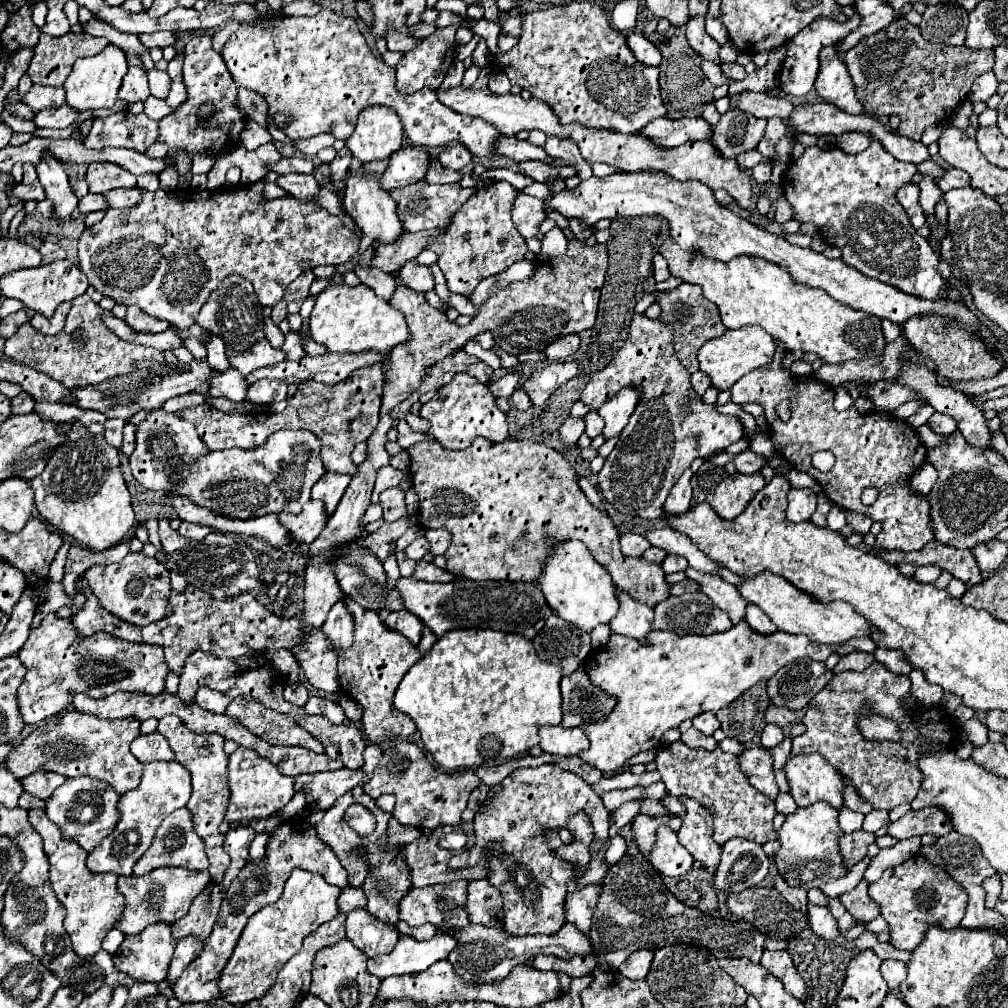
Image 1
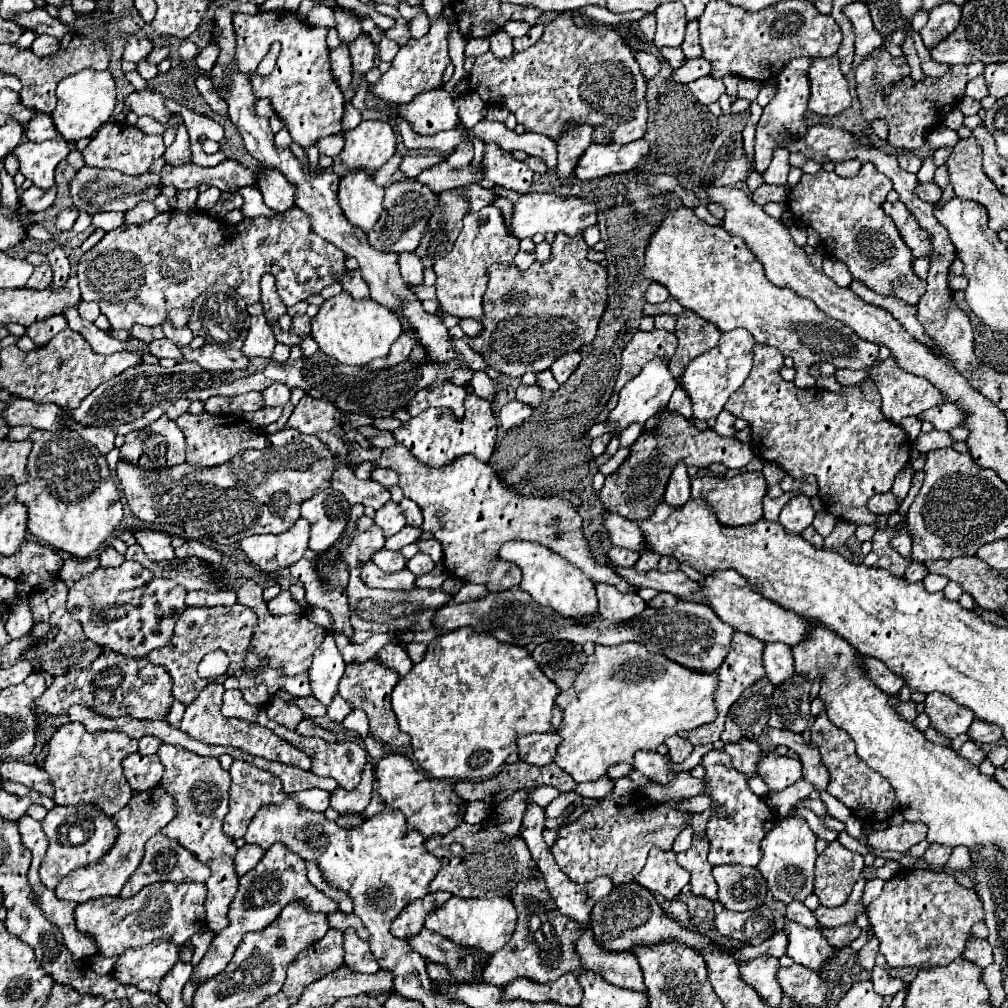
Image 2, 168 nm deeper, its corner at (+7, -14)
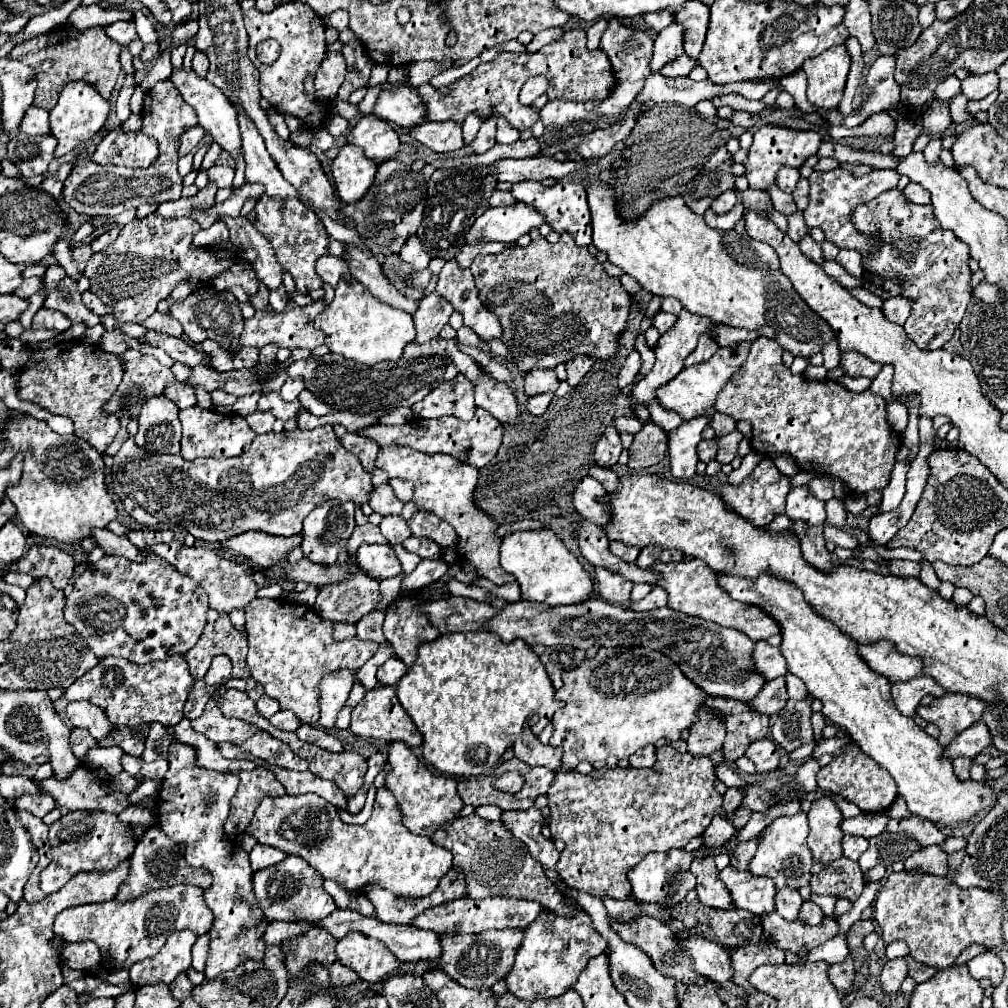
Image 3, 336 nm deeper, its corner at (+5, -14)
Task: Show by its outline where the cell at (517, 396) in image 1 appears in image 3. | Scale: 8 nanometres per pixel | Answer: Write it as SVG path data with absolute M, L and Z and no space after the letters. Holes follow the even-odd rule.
M542 393L542 395L530 397L528 403L526 403L528 405L528 411L532 415L544 415L546 409L548 409L548 405L550 405L550 401L552 401L552 397L554 397L554 393Z

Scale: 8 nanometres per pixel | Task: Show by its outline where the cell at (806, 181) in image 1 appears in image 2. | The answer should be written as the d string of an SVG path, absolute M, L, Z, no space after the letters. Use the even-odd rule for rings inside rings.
M864 163L852 179L842 179L834 171L820 169L814 175L802 175L800 183L790 189L786 205L800 225L812 227L820 235L826 253L848 265L854 281L864 283L876 293L894 295L908 305L916 305L924 295L926 281L914 273L912 251L908 251L892 219L882 209L890 189L892 181L876 171L872 163Z

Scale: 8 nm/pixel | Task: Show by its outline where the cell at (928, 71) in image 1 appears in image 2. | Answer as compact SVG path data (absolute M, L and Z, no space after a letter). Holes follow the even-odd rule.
M878 47L854 67L854 81L864 119L868 123L876 119L888 121L890 145L896 149L914 151L924 145L930 129L938 127L944 117L962 101L966 83L982 75L982 71L984 63L976 61L970 65L950 67L942 77L924 77L920 81L914 81L910 77L910 65L906 61L906 55L892 57L886 49Z

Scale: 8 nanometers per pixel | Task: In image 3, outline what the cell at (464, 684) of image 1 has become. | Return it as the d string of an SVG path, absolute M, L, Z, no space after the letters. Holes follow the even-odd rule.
M492 631L476 633L444 633L434 641L424 641L418 647L418 657L396 687L400 705L416 723L424 735L422 753L440 773L446 775L490 775L502 761L502 753L512 747L514 739L522 733L524 725L530 725L532 733L538 735L554 717L562 703L554 701L554 687L542 667L538 655L516 639L504 643Z

